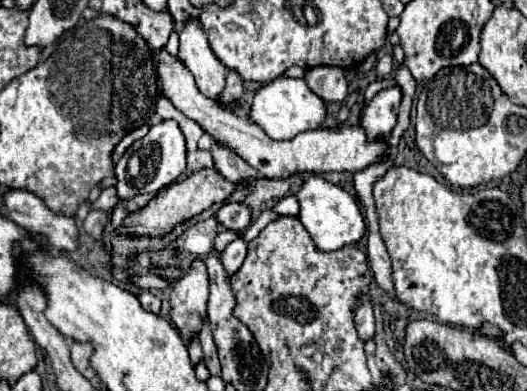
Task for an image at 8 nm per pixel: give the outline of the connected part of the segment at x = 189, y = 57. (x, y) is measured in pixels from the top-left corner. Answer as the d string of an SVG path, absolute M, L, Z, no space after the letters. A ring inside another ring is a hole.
M189 21L183 31L179 31L179 59L193 73L197 89L217 101L225 89L227 67L215 57L207 43L207 35L201 29L199 21Z

